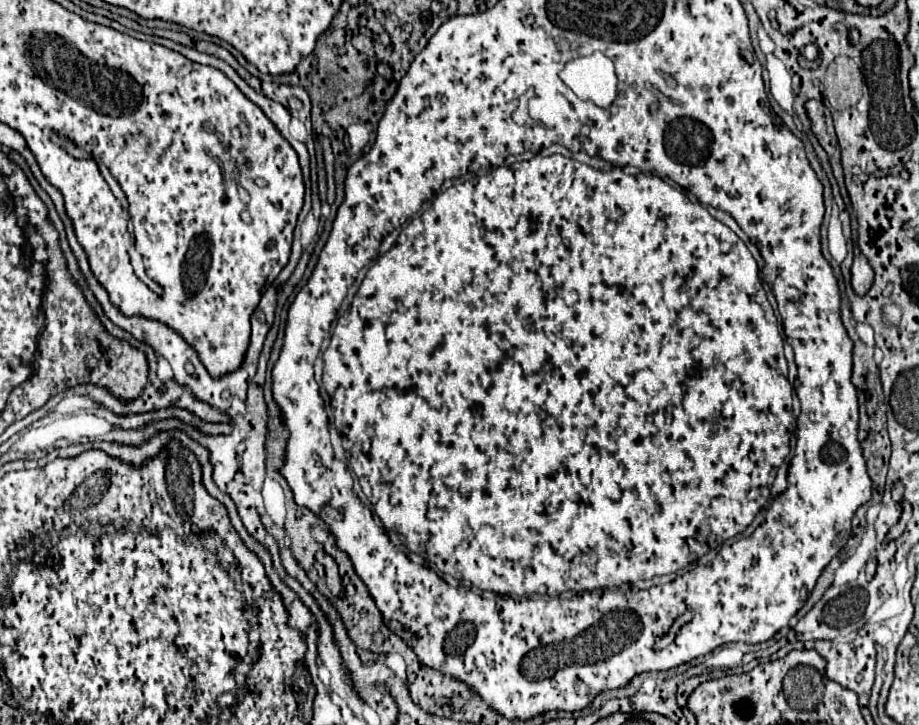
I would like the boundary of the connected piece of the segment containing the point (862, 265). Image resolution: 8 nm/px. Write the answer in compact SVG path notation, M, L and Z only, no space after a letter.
M861 252L855 254L853 266L851 266L851 276L853 276L853 280L851 280L853 290L855 290L859 296L867 294L867 290L869 290L871 284L873 284L873 270L871 270L867 258L865 258Z

